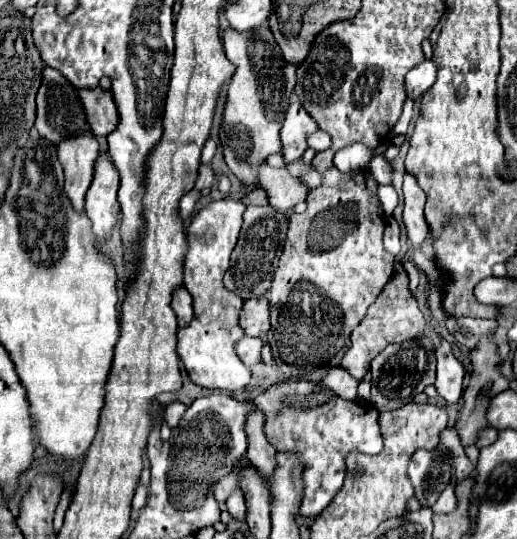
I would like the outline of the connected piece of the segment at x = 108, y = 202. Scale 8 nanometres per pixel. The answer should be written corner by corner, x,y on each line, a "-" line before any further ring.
101,152
95,160
93,182
85,194
85,214
93,222
93,234
99,238
99,242
105,242
105,238
111,236
111,230
119,222
117,190
119,172
115,170
111,158

